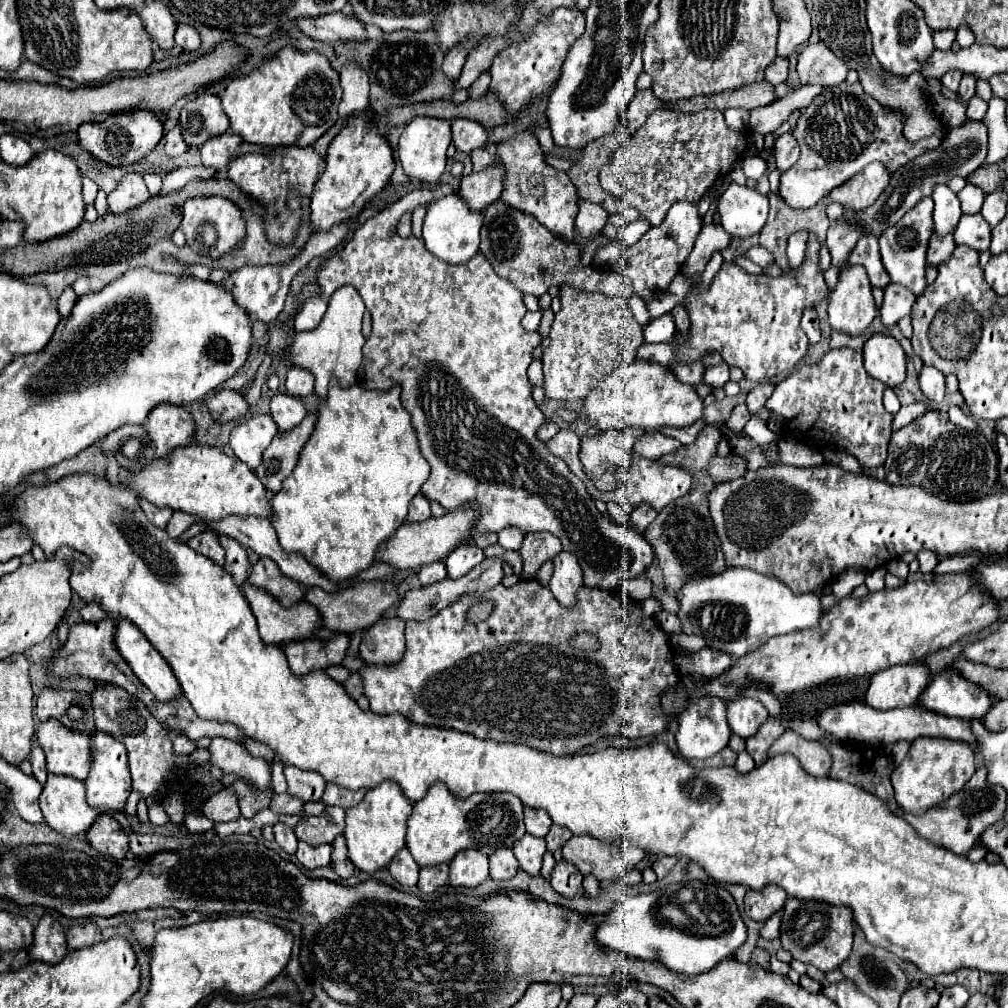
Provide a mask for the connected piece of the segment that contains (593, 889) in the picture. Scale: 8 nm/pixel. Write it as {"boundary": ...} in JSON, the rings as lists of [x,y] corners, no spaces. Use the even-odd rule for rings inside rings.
{"boundary":[[[587,874],[587,876],[585,876],[585,880],[583,880],[583,888],[585,888],[585,894],[587,894],[587,896],[597,898],[597,896],[599,896],[599,892],[601,892],[601,882],[599,882],[595,876]]]}

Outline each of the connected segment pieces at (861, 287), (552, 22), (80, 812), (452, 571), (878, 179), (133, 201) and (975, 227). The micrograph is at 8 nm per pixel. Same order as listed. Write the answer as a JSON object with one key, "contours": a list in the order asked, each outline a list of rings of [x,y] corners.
{"contours":[[[[847,266],[839,274],[835,290],[829,294],[829,324],[835,332],[849,336],[863,334],[873,318],[875,302],[871,296],[871,284],[861,266]]],[[[559,8],[553,12],[547,20],[539,22],[531,36],[527,36],[521,42],[515,42],[507,46],[489,68],[491,74],[491,90],[499,96],[501,102],[505,102],[507,110],[511,114],[525,108],[533,96],[545,94],[561,76],[563,60],[569,52],[569,46],[585,32],[585,16],[579,10],[567,10]]],[[[49,774],[39,798],[39,806],[45,822],[67,838],[85,834],[99,816],[99,812],[89,808],[85,800],[83,782],[71,776]]],[[[467,542],[459,548],[455,548],[447,558],[445,558],[445,566],[447,566],[447,578],[457,580],[461,576],[465,576],[471,568],[475,568],[481,560],[483,560],[483,550],[477,548],[475,544]]],[[[869,164],[857,176],[853,176],[853,180],[847,180],[845,184],[833,188],[829,200],[843,204],[845,210],[865,210],[881,196],[889,184],[889,178],[891,176],[885,164]]],[[[127,172],[121,178],[119,186],[107,196],[111,212],[125,212],[129,208],[141,206],[149,198],[151,198],[151,194],[147,192],[143,176],[137,174],[137,172]]],[[[981,214],[963,216],[961,224],[953,232],[953,238],[957,246],[969,246],[977,252],[985,252],[991,242],[991,228],[985,224]]]]}

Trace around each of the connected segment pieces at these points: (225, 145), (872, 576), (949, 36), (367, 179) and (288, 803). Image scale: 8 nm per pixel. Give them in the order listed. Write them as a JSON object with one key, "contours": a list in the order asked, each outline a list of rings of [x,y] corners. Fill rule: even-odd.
{"contours":[[[[225,132],[221,136],[213,136],[209,142],[203,144],[201,152],[201,162],[203,166],[215,168],[219,174],[227,172],[229,162],[233,160],[233,154],[237,152],[237,148],[243,144],[241,136]]],[[[881,566],[881,568],[875,568],[873,572],[869,572],[869,574],[867,574],[867,578],[865,578],[865,584],[867,584],[869,592],[875,592],[875,590],[883,590],[883,588],[885,588],[885,584],[883,584],[883,580],[885,580],[885,574],[887,574],[885,566]]],[[[955,30],[933,32],[933,44],[937,50],[949,50],[953,42],[955,42]]],[[[353,114],[349,124],[333,138],[333,144],[327,152],[327,168],[315,182],[311,194],[311,230],[329,232],[333,226],[357,218],[363,206],[379,194],[395,170],[395,158],[389,142],[365,120],[365,114]]],[[[275,794],[271,804],[269,804],[269,810],[273,810],[275,814],[299,814],[301,812],[301,806],[303,802],[297,800],[295,796],[289,796],[289,794]]]]}

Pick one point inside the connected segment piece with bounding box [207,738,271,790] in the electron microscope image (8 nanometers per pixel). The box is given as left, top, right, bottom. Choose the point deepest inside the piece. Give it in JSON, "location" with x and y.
{"location":[226,755]}

